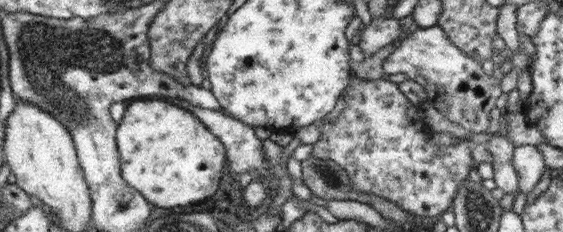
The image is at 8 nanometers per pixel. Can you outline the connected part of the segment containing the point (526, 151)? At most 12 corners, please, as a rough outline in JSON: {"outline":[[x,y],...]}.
{"outline":[[533,145],[513,149],[518,189],[527,194],[544,171]]}

